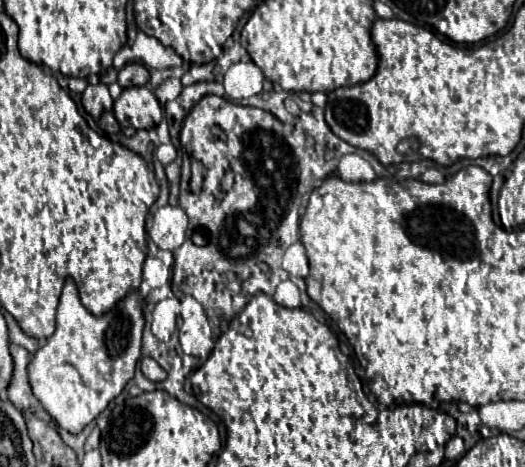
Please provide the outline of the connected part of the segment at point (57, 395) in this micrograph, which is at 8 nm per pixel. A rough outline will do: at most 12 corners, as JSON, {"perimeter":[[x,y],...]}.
{"perimeter":[[65,279],[27,365],[61,429],[83,431],[141,357],[143,299],[83,307]]}

